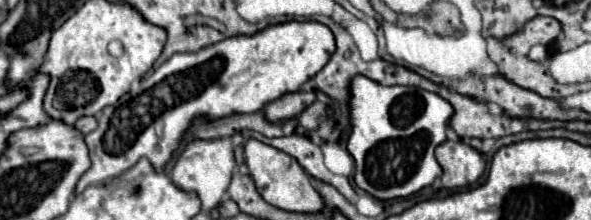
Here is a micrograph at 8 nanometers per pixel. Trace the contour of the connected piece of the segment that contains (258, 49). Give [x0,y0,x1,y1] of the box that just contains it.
[75,21,335,193]

